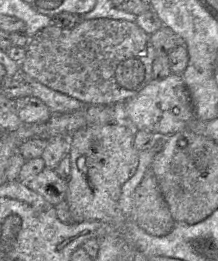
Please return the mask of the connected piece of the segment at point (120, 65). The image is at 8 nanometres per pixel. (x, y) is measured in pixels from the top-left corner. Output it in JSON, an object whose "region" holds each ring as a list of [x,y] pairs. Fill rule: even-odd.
{"region":[[[110,18],[82,19],[72,28],[63,28],[51,23],[30,37],[25,57],[20,63],[20,71],[26,77],[85,105],[113,105],[136,96],[153,80],[152,64],[156,54],[150,35],[135,22]]]}

